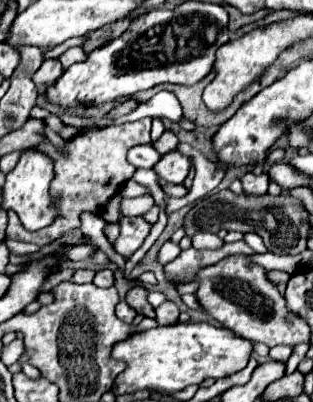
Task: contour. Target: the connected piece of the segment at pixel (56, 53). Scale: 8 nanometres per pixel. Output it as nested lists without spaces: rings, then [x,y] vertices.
[[[88,34],[86,36],[78,36],[78,38],[72,38],[72,40],[66,40],[62,44],[54,47],[53,49],[45,53],[45,58],[58,58],[62,53],[64,53],[68,48],[72,46],[78,46],[78,44],[84,44],[88,40]]]

